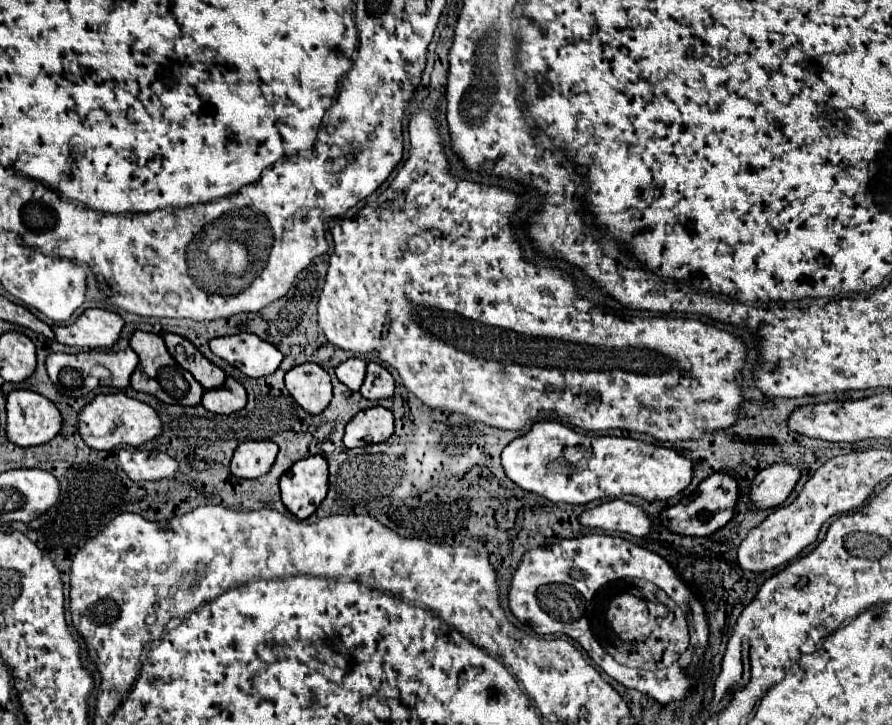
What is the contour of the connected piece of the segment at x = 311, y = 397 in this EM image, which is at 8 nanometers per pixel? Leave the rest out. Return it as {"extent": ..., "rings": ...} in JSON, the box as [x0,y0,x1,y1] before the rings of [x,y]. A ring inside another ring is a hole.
{"extent":[286,363,332,415],"rings":[[[302,363],[286,373],[286,389],[292,399],[312,415],[322,413],[332,399],[330,375],[316,363]]]}

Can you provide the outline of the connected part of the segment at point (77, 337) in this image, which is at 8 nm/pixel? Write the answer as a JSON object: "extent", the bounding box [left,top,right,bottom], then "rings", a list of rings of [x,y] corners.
{"extent":[52,309,124,349],"rings":[[[86,309],[72,325],[52,325],[56,341],[80,349],[110,349],[122,333],[124,321],[106,309]]]}

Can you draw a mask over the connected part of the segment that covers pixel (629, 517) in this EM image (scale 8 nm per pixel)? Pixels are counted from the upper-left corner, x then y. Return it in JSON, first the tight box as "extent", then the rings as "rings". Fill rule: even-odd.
{"extent":[580,499,652,537],"rings":[[[612,499],[598,507],[586,509],[580,515],[580,523],[606,531],[622,531],[634,537],[644,537],[652,531],[652,521],[648,513],[642,507],[622,499]]]}

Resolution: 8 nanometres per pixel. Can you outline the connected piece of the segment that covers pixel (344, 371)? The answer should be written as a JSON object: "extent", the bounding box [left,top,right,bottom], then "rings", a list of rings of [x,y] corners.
{"extent":[336,359,366,391],"rings":[[[348,359],[336,367],[336,377],[350,391],[360,391],[366,375],[366,363],[362,359]]]}

